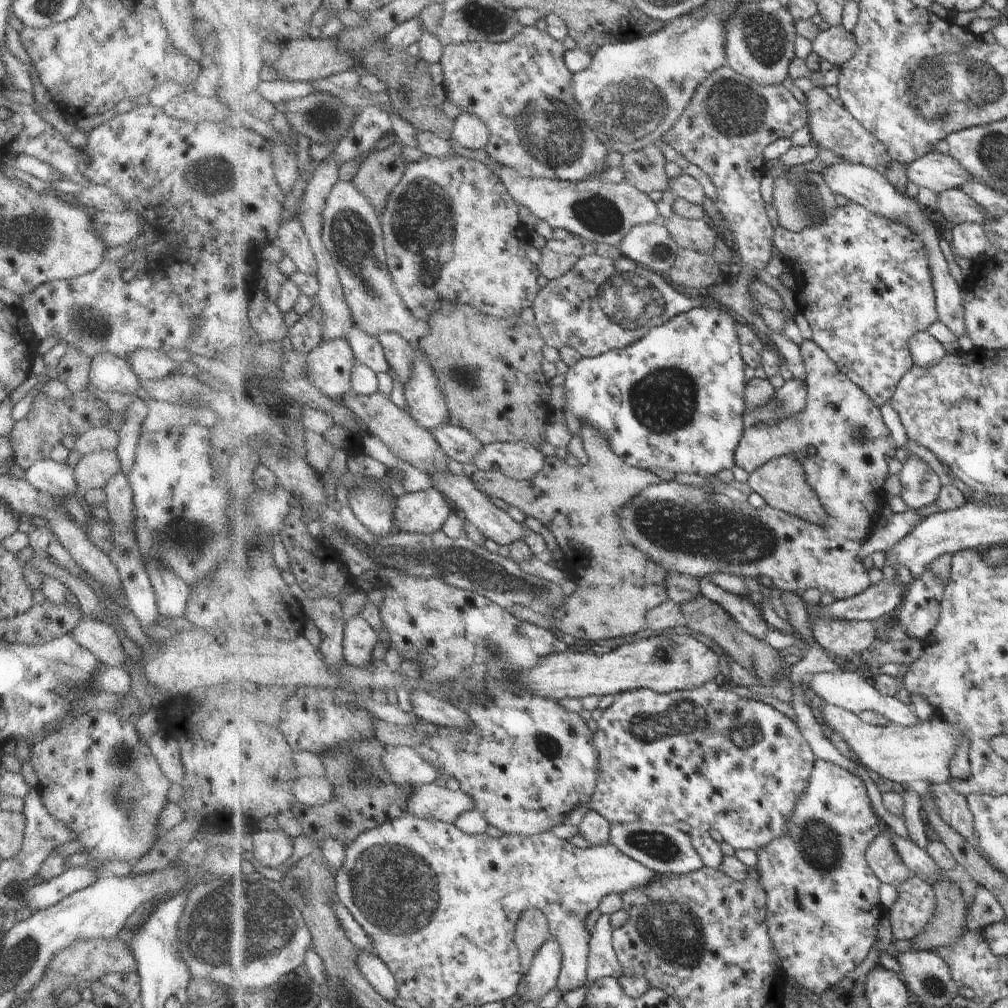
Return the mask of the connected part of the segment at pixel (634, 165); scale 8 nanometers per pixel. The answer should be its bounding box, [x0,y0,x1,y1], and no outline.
[620,145,670,194]

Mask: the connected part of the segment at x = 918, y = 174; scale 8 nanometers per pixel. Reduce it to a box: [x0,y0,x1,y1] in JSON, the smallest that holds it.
[904,151,979,194]

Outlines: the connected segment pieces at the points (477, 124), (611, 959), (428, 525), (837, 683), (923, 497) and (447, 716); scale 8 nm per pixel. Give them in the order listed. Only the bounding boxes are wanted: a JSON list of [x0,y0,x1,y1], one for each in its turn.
[[453,112,490,150],[587,914,624,983],[396,489,454,533],[803,668,919,727],[898,455,944,509],[409,691,472,730]]

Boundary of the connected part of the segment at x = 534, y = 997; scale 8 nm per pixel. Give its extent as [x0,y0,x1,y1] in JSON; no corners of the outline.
[515,937,564,1005]

